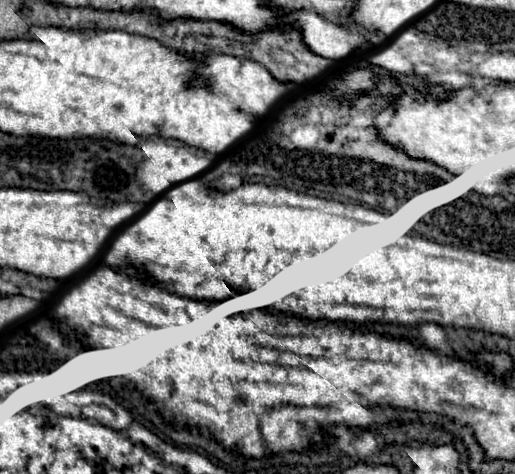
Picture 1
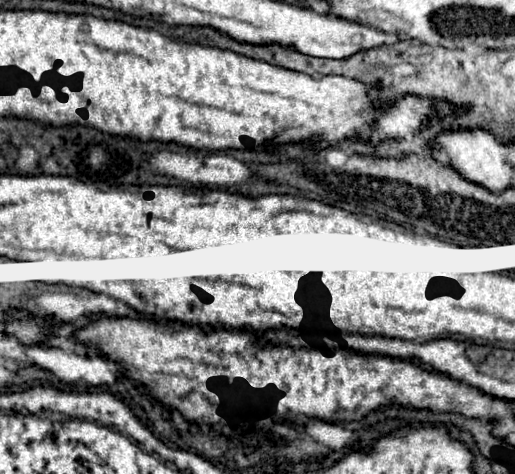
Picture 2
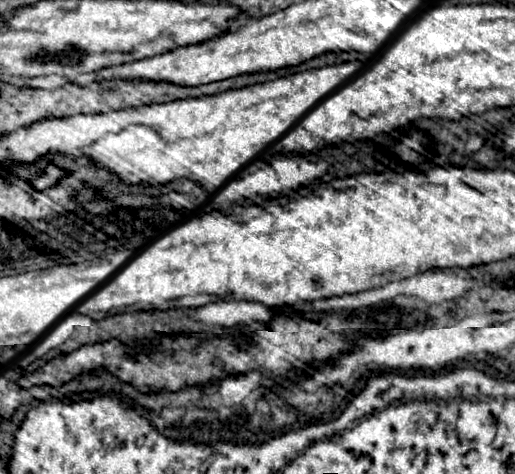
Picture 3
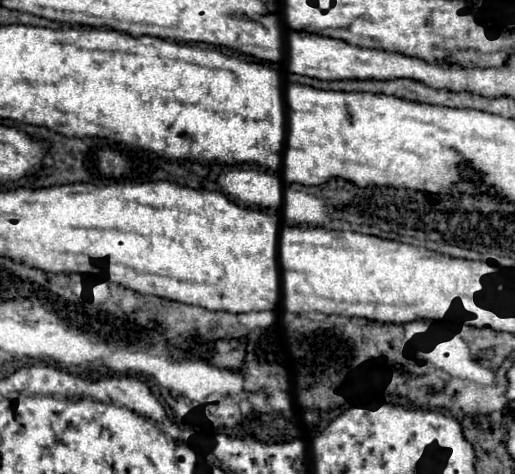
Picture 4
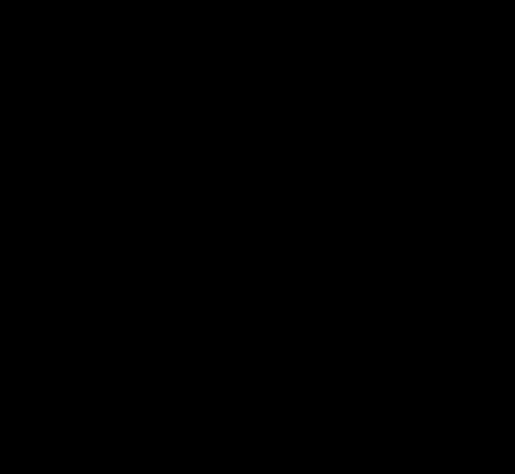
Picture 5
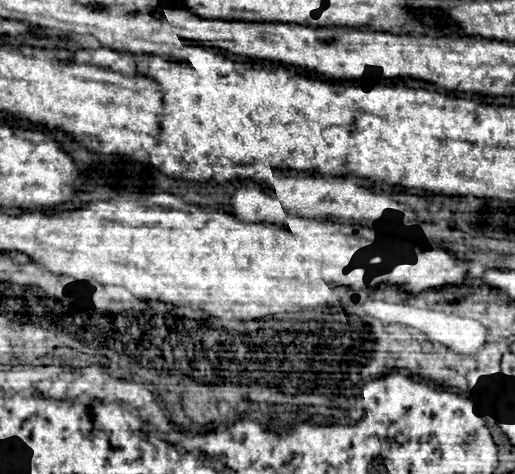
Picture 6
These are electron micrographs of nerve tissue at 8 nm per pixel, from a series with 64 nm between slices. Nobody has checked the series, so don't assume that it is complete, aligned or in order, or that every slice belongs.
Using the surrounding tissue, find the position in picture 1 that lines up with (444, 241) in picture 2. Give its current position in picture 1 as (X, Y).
(435, 240)

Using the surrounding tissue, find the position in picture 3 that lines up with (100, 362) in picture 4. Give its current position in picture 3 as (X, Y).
(410, 357)

